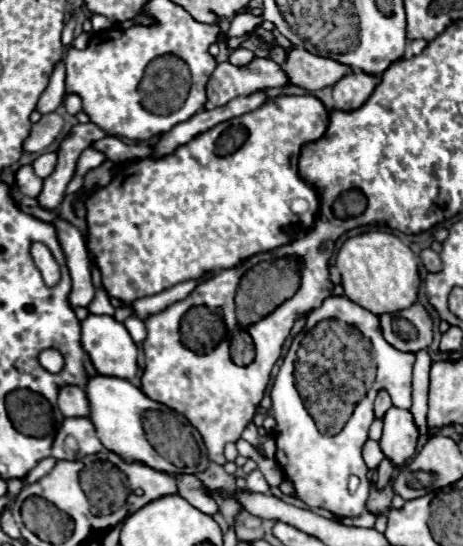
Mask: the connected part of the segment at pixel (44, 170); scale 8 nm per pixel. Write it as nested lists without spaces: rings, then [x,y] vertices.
[[[50,152],[39,156],[32,164],[35,174],[41,179],[48,177],[55,169],[56,159],[56,152]]]

